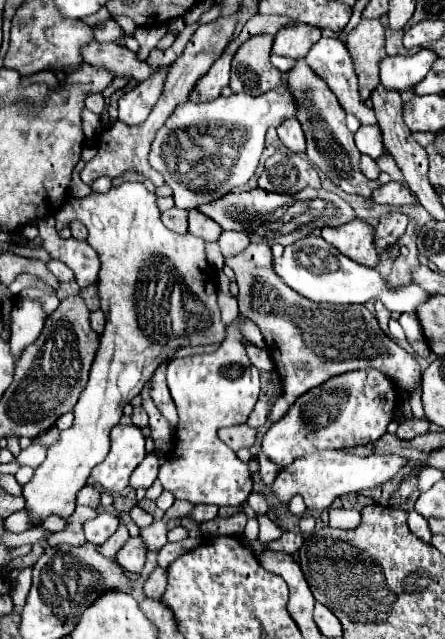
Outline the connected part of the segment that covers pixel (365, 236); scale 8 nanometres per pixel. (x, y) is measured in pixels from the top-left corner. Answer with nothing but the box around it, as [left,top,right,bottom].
[322,218,380,266]

